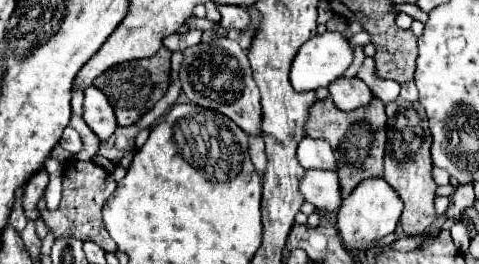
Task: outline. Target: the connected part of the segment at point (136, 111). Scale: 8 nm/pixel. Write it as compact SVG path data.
M161 47L149 59L127 61L111 67L107 73L97 77L93 85L99 87L109 97L117 115L117 123L121 127L127 127L127 125L133 125L137 119L141 119L147 111L151 111L155 103L165 95L169 87L169 73L171 73L171 51L167 47Z

